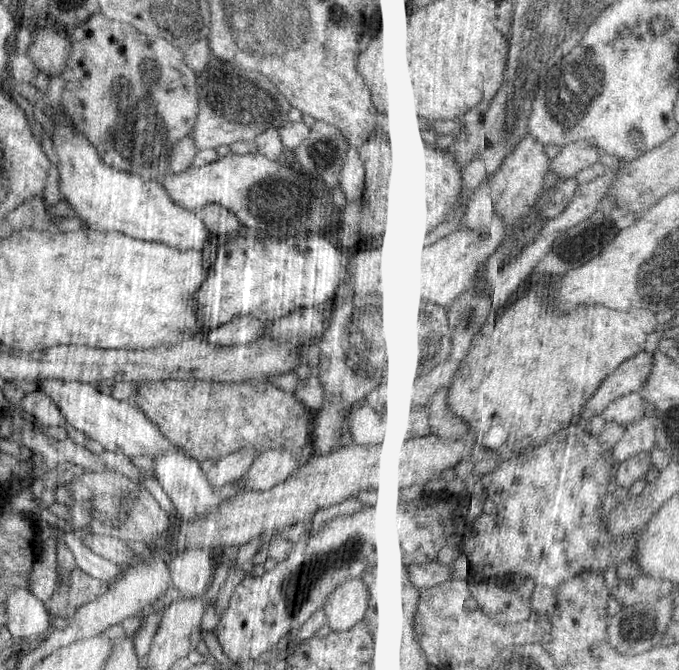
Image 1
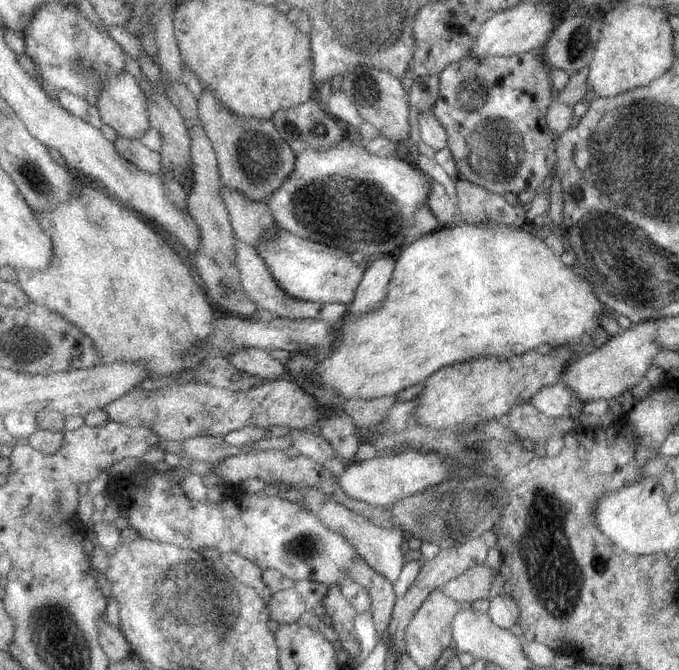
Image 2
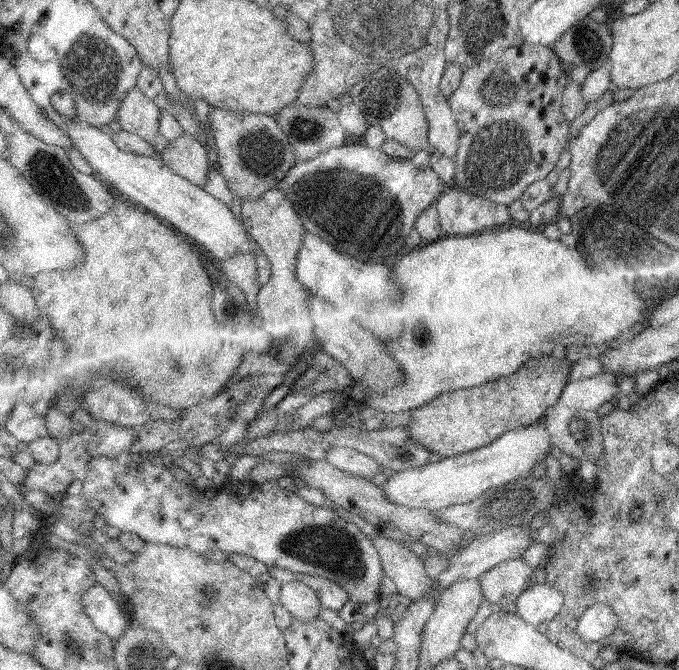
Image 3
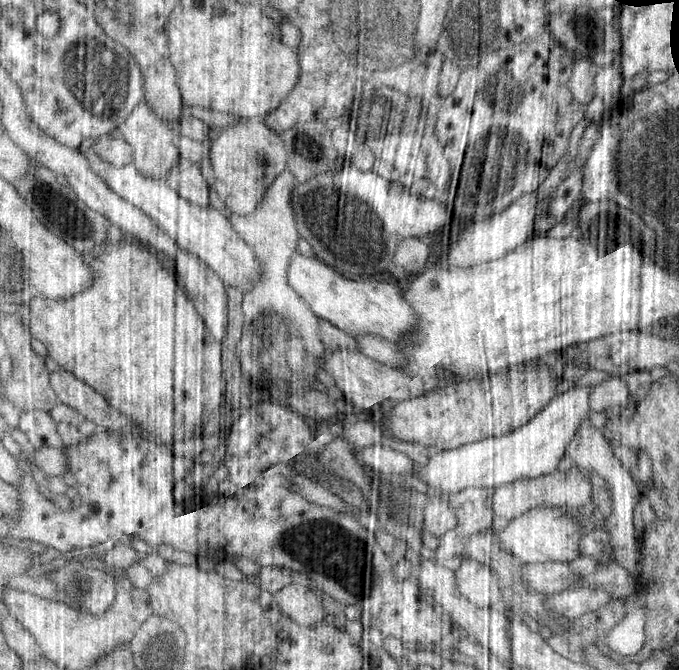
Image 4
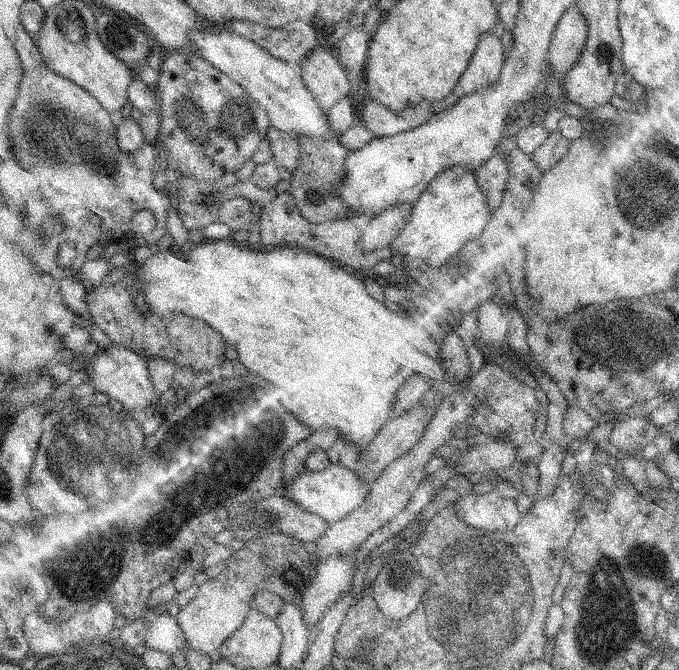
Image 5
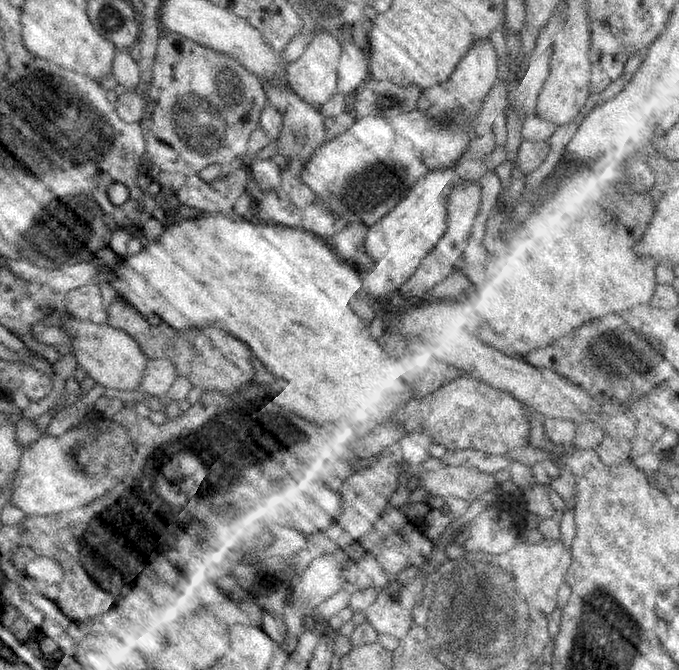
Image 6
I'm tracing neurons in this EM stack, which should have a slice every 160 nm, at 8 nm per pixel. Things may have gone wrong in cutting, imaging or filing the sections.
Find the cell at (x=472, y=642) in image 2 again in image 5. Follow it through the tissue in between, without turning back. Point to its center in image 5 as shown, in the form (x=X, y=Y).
(x=277, y=564)

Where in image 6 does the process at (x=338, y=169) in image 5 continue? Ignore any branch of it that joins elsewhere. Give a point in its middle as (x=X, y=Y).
(x=302, y=129)

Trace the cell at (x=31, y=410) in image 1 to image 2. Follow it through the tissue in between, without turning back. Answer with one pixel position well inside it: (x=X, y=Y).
(x=558, y=401)

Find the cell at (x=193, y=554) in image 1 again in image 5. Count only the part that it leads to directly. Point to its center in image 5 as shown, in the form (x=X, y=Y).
(x=255, y=643)

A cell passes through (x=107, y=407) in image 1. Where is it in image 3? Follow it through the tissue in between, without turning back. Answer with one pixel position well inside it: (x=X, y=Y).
(x=458, y=480)

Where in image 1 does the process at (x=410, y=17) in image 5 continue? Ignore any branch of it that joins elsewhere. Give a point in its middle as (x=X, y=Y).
(x=445, y=54)

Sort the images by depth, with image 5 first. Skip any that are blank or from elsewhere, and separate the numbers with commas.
5, 6, 2, 3, 4, 1

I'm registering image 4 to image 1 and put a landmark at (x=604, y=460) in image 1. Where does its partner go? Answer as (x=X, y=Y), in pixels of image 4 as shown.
(x=85, y=461)

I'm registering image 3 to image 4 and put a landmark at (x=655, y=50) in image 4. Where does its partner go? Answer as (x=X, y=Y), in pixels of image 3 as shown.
(x=653, y=60)

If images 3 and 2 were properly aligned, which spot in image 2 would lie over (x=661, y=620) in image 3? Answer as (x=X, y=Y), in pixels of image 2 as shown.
(x=621, y=629)

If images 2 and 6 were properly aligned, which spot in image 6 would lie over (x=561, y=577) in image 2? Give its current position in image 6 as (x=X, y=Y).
(x=108, y=551)

